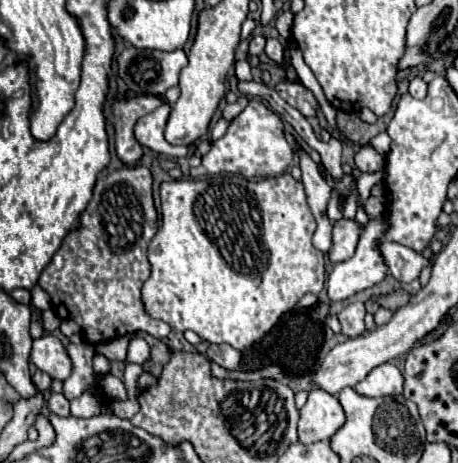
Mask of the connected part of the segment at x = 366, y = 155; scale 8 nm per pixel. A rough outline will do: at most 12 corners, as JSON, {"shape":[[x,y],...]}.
{"shape":[[371,144],[361,146],[355,154],[355,166],[371,172],[371,164],[381,168],[381,156]]}

